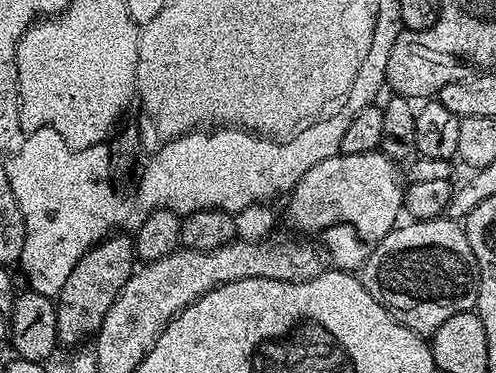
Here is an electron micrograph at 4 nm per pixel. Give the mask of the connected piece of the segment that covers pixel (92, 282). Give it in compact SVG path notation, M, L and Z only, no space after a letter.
M117 232L92 246L84 253L82 260L74 264L74 272L66 276L66 284L62 284L55 299L59 341L63 345L65 342L66 345L72 346L71 348L76 348L83 343L80 342L83 338L91 339L95 335L106 312L110 312L110 304L114 304L126 280L130 280L137 262L133 239L127 233Z

